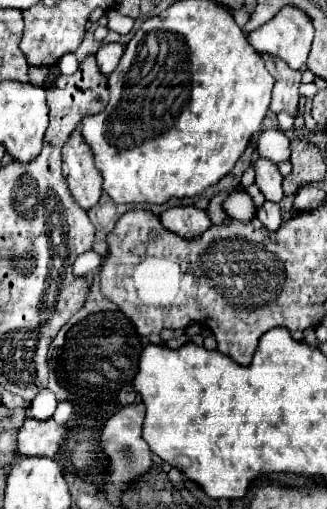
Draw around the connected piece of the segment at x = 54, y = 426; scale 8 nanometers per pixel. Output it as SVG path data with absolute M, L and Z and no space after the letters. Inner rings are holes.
M28 417L18 431L18 453L24 457L56 459L66 433L68 427L58 425L54 419L36 421Z

